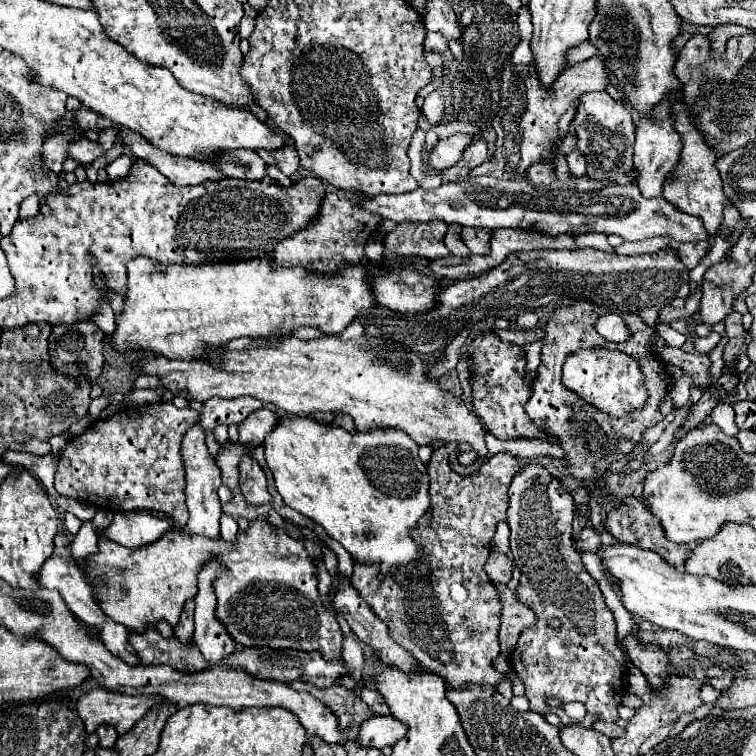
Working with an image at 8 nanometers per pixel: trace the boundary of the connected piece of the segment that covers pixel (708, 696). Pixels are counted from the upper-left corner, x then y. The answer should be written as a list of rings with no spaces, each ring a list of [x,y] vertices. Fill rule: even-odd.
[[[705,683],[700,690],[699,696],[705,704],[712,706],[721,696],[721,692]]]

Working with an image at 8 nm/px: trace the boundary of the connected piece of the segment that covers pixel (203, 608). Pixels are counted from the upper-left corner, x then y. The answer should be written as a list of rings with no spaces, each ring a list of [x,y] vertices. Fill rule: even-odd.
[[[211,558],[201,566],[201,572],[197,576],[199,592],[195,596],[193,640],[209,664],[217,664],[237,650],[237,642],[233,642],[231,634],[225,630],[225,626],[221,626],[221,620],[215,614],[217,596],[213,592],[213,582],[225,570],[227,570],[225,564],[221,564],[217,558]]]

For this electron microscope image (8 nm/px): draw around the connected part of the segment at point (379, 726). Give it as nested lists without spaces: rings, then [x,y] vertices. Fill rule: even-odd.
[[[373,716],[359,726],[357,742],[363,748],[383,750],[385,746],[393,746],[405,734],[407,734],[407,726],[393,720],[391,716]]]

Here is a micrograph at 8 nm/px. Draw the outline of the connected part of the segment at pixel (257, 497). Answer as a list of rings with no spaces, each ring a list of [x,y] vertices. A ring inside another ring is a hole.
[[[245,452],[239,462],[239,484],[247,504],[265,506],[271,502],[271,494],[267,492],[265,472],[249,452]]]

